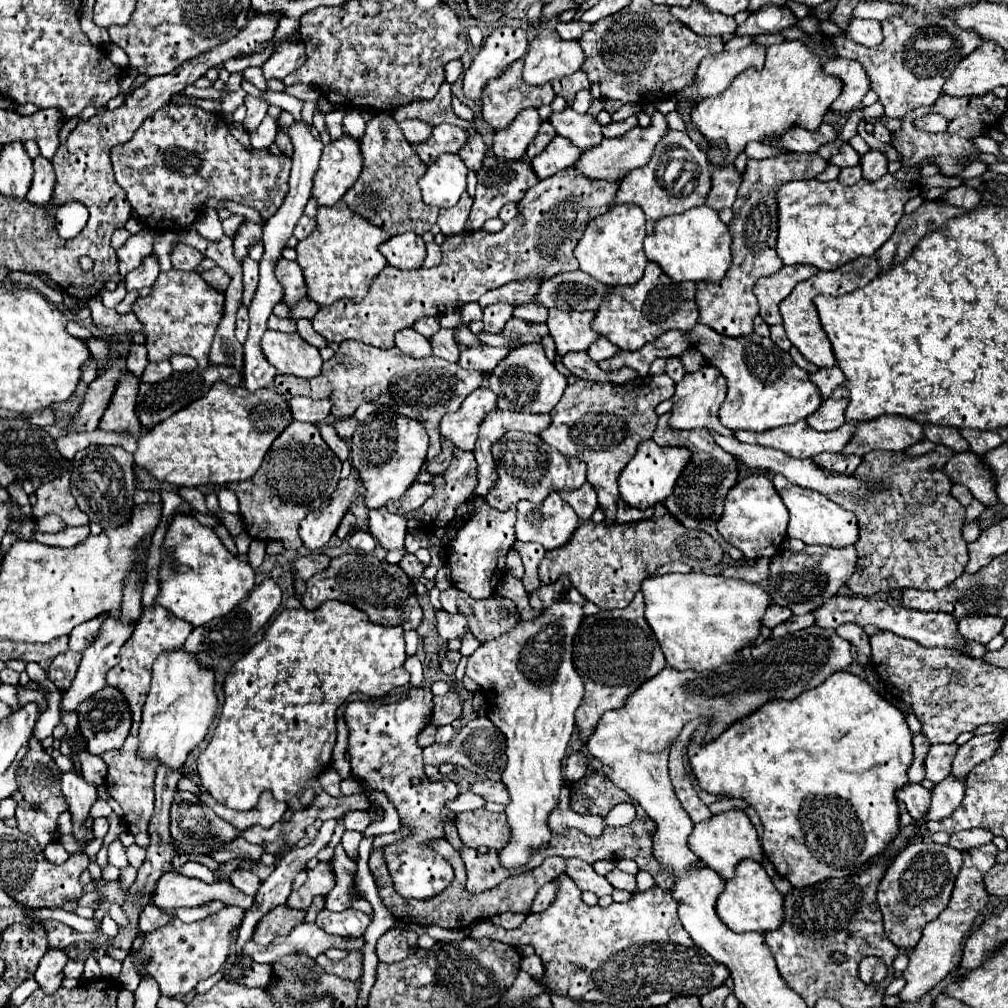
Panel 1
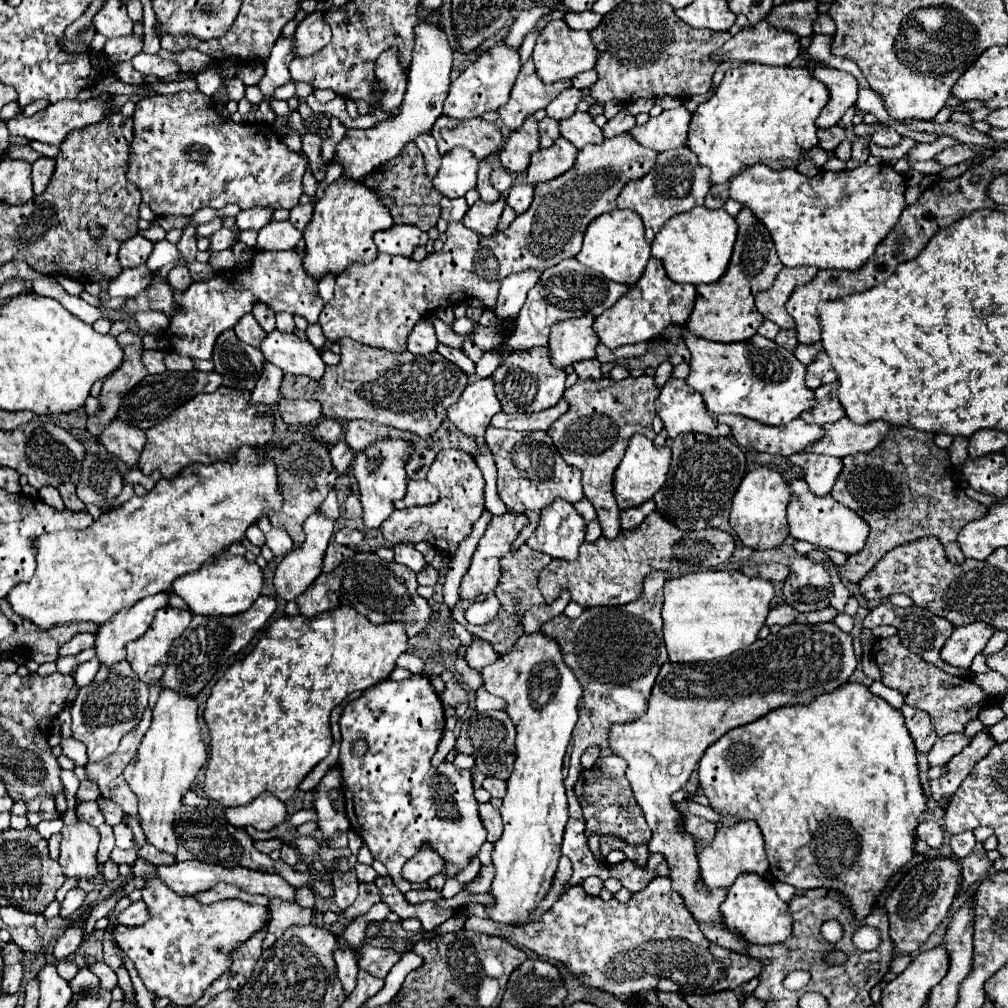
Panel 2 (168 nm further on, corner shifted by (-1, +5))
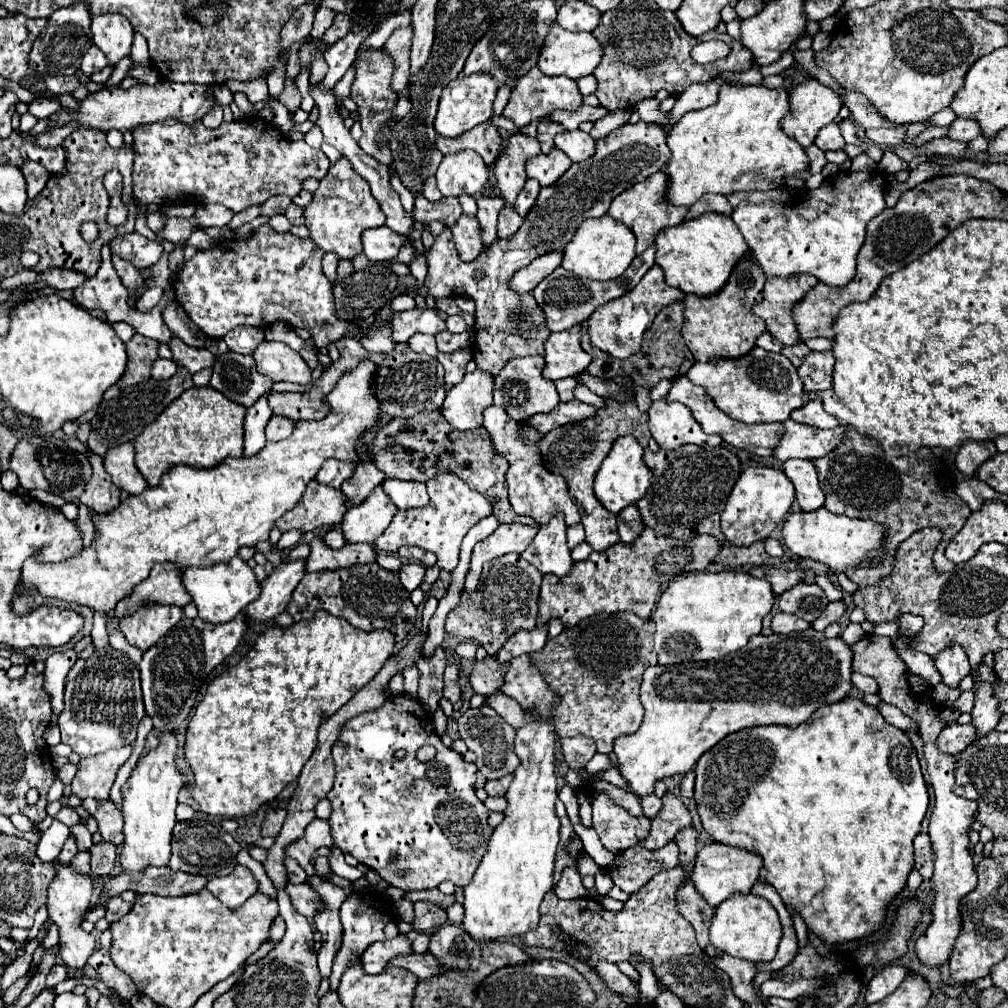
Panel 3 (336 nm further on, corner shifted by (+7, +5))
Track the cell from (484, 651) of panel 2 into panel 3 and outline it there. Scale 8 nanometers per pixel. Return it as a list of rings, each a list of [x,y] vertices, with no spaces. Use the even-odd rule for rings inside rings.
[[[488,656],[486,660],[474,664],[474,672],[470,674],[470,684],[476,694],[492,696],[500,692],[500,686],[504,686],[506,672],[508,664],[500,664],[494,656]]]

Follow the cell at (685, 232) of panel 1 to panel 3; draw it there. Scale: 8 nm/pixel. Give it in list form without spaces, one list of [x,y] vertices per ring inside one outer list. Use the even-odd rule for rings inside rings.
[[[704,214],[696,220],[682,222],[676,228],[668,228],[656,236],[656,246],[656,264],[664,270],[668,286],[700,298],[722,290],[734,266],[740,260],[750,258],[748,244],[734,220],[720,214]]]

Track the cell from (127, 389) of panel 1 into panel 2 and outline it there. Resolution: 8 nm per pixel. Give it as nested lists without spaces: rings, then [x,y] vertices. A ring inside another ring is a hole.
[[[112,420],[108,428],[98,438],[108,452],[122,458],[126,464],[136,466],[140,452],[146,444],[144,430],[132,428],[132,424],[124,424],[124,420]]]

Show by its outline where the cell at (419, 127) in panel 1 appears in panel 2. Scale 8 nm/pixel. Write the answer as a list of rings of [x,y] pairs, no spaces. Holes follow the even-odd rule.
[[[424,132],[424,136],[418,136],[416,140],[416,146],[420,148],[420,152],[424,154],[424,160],[426,160],[426,174],[428,178],[434,178],[436,170],[440,168],[440,154],[438,154],[438,148],[436,148],[436,140],[432,138],[430,132]]]

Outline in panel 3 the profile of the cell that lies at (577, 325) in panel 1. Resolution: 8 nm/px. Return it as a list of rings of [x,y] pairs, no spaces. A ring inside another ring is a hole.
[[[580,324],[564,332],[552,332],[544,346],[546,346],[544,376],[552,382],[568,376],[578,376],[592,362],[592,356],[584,352],[580,346]]]

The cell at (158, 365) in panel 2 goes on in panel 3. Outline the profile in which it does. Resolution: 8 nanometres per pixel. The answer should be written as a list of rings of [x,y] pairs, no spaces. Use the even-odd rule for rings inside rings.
[[[158,358],[154,362],[154,368],[152,368],[152,376],[156,380],[168,380],[174,376],[174,372],[178,370],[178,366],[172,362],[172,360],[164,360],[164,358]]]

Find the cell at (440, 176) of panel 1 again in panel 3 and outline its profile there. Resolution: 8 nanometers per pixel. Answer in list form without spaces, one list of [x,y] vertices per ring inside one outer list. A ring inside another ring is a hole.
[[[458,152],[444,156],[436,180],[442,196],[474,196],[488,184],[488,166],[476,152]]]

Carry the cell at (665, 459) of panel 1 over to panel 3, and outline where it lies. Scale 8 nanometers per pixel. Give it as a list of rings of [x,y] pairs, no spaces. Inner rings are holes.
[[[624,436],[616,440],[610,454],[602,462],[594,480],[594,494],[606,510],[610,510],[612,514],[618,514],[622,508],[636,504],[640,496],[644,496],[644,492],[648,490],[650,478],[652,478],[652,472],[648,472],[648,466],[642,460],[642,446],[636,442],[636,438]]]

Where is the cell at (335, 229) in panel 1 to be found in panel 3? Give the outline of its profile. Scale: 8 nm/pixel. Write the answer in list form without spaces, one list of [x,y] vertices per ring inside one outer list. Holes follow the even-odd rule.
[[[344,156],[336,164],[332,164],[328,176],[320,180],[312,202],[304,208],[304,218],[314,244],[324,252],[336,252],[340,258],[354,258],[356,254],[360,254],[360,234],[368,228],[382,226],[386,220],[384,212],[380,212],[380,204],[376,204],[376,198],[370,194],[368,182],[352,172],[352,164],[348,164]]]

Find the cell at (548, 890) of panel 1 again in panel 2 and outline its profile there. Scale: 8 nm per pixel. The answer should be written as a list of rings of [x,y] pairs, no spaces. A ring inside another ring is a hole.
[[[566,790],[568,804],[570,804],[570,818],[564,830],[564,842],[562,842],[562,854],[570,858],[574,870],[572,876],[566,884],[566,888],[582,884],[588,876],[598,876],[601,880],[607,880],[610,877],[608,868],[594,860],[588,840],[584,836],[584,818],[582,818],[582,808],[578,804],[578,798],[574,790]]]

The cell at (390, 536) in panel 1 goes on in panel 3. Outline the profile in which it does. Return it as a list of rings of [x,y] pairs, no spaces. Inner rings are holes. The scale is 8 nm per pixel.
[[[404,564],[400,570],[400,580],[408,592],[416,590],[424,580],[424,568],[420,564]]]

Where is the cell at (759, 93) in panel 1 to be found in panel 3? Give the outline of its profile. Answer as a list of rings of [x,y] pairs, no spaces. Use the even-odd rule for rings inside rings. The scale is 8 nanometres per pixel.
[[[722,86],[718,100],[704,110],[692,110],[682,116],[668,132],[668,146],[672,150],[672,158],[666,164],[666,200],[672,206],[686,206],[690,208],[696,200],[704,194],[722,194],[730,196],[736,192],[766,192],[768,188],[784,186],[786,178],[800,176],[808,170],[808,156],[804,148],[788,138],[782,128],[780,120],[788,114],[788,92],[786,90],[770,90],[766,86]]]

